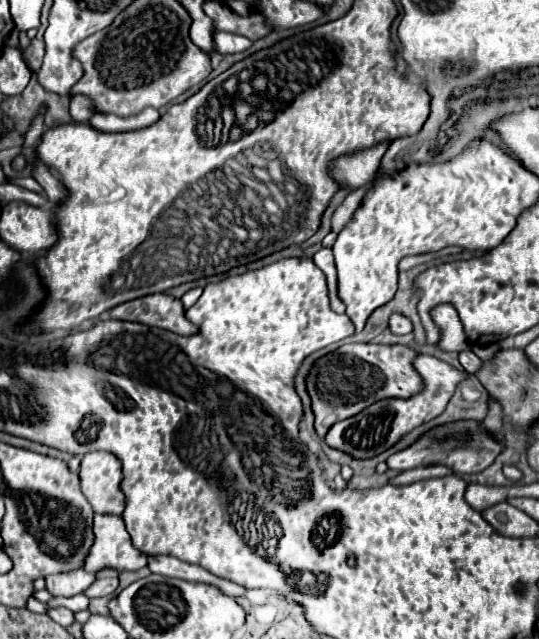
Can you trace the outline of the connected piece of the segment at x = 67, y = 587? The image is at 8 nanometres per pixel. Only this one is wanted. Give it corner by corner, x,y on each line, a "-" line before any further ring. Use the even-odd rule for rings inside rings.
80,568
70,574
46,576
46,590
52,596
76,596
76,594
82,594
88,586
92,586
94,580
96,580
96,574
90,574

